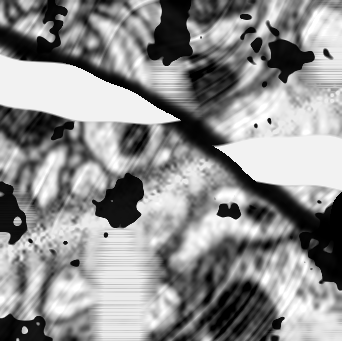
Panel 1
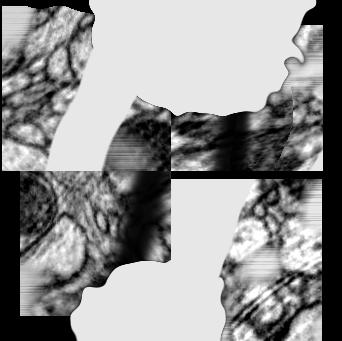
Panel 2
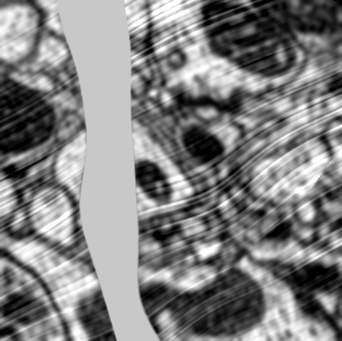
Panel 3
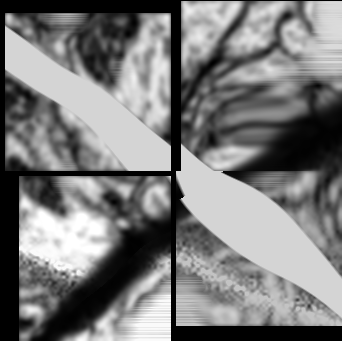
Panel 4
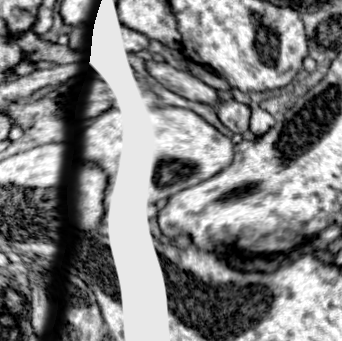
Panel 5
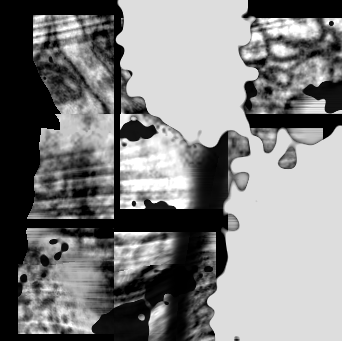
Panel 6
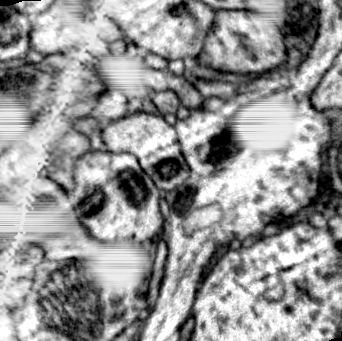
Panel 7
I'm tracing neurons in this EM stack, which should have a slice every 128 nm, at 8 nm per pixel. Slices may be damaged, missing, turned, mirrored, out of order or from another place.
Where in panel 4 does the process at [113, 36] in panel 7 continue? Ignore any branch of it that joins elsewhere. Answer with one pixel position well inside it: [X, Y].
[267, 68]

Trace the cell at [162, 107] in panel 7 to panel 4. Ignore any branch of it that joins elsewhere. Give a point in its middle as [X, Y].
[164, 207]

